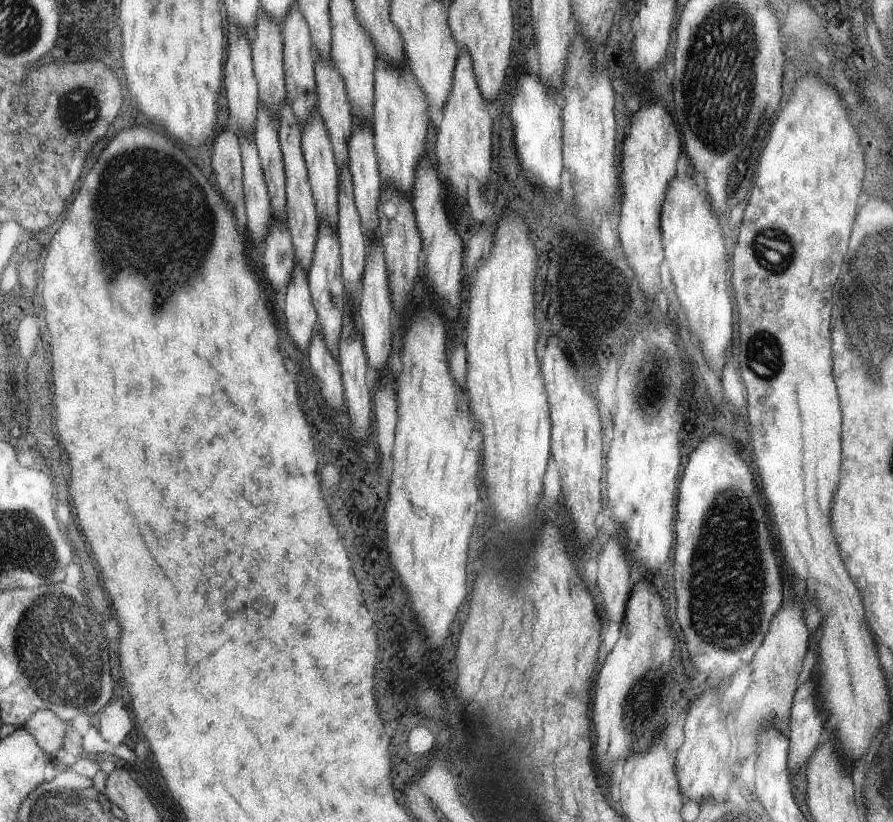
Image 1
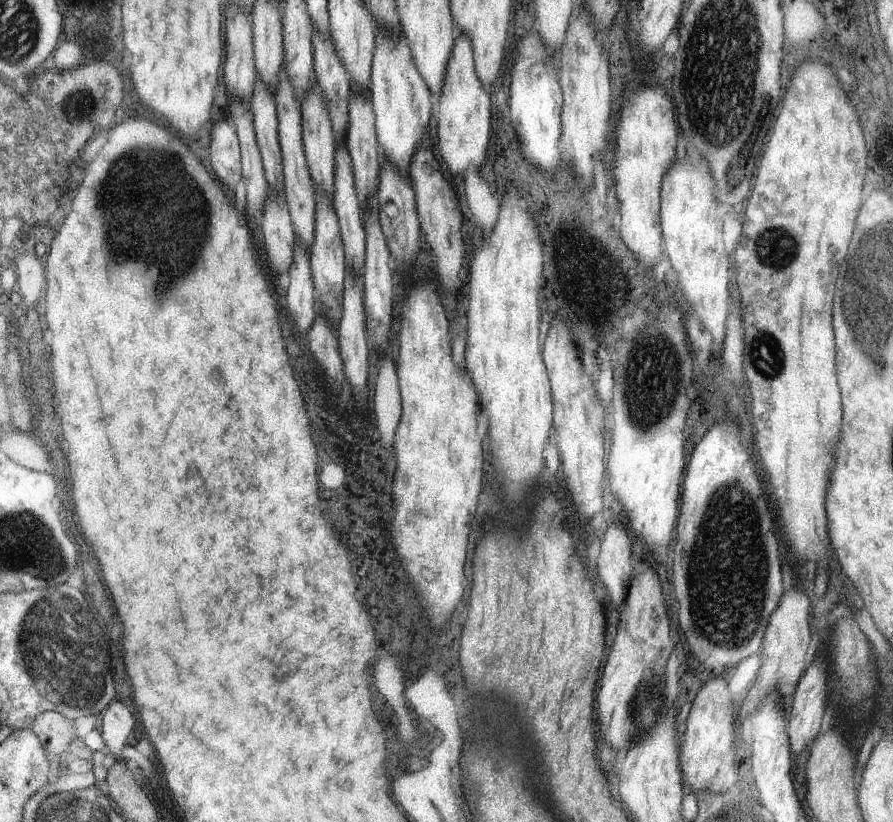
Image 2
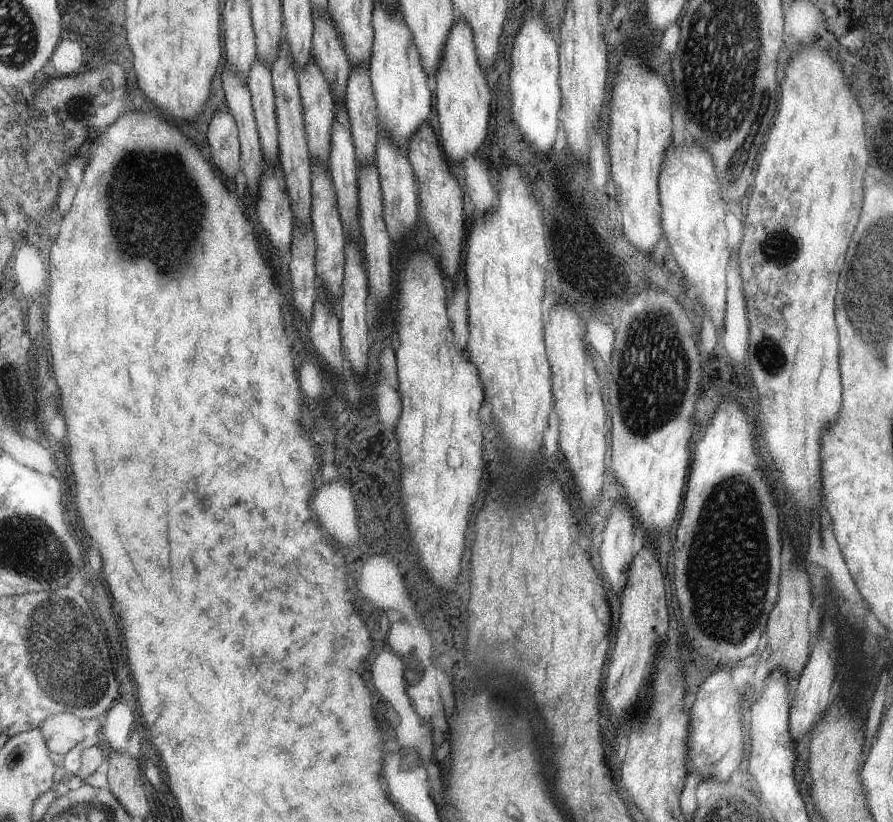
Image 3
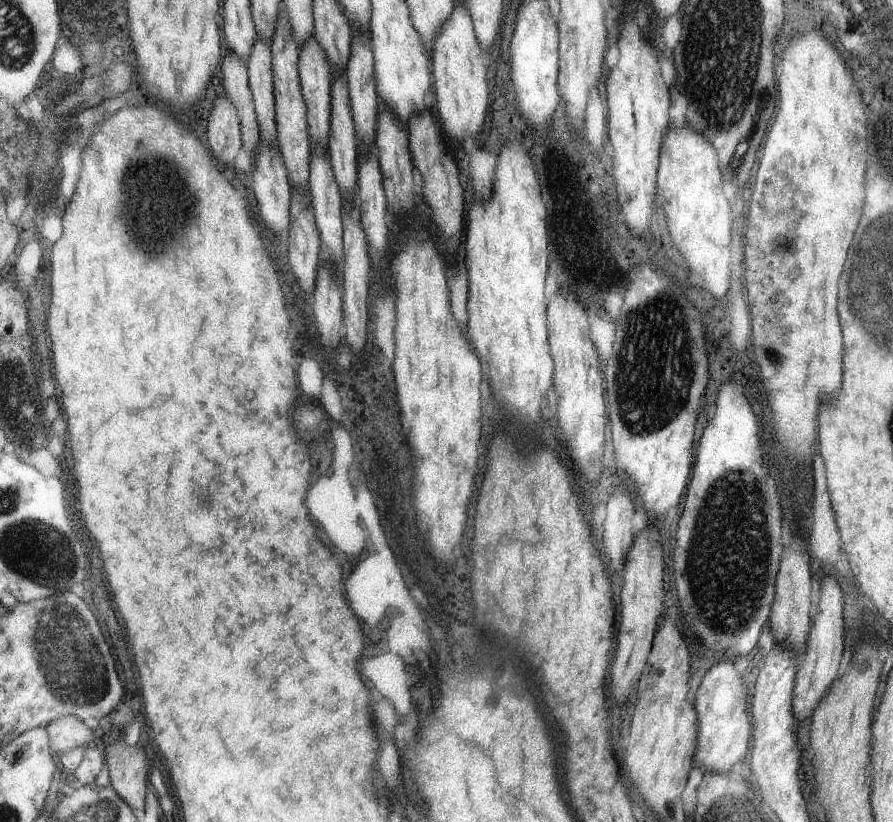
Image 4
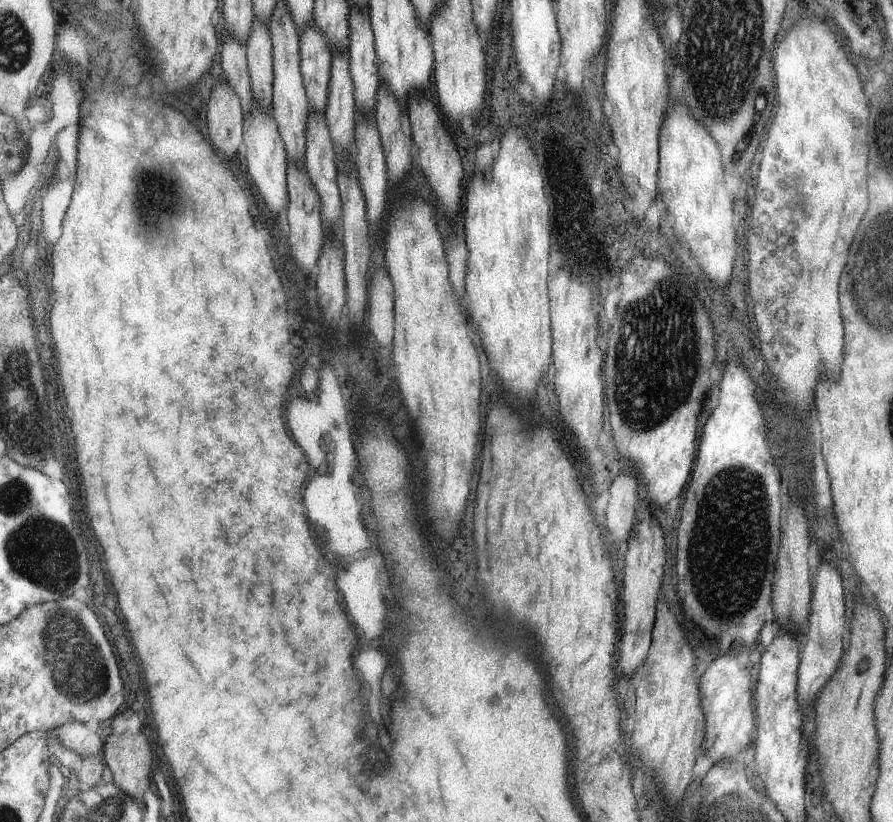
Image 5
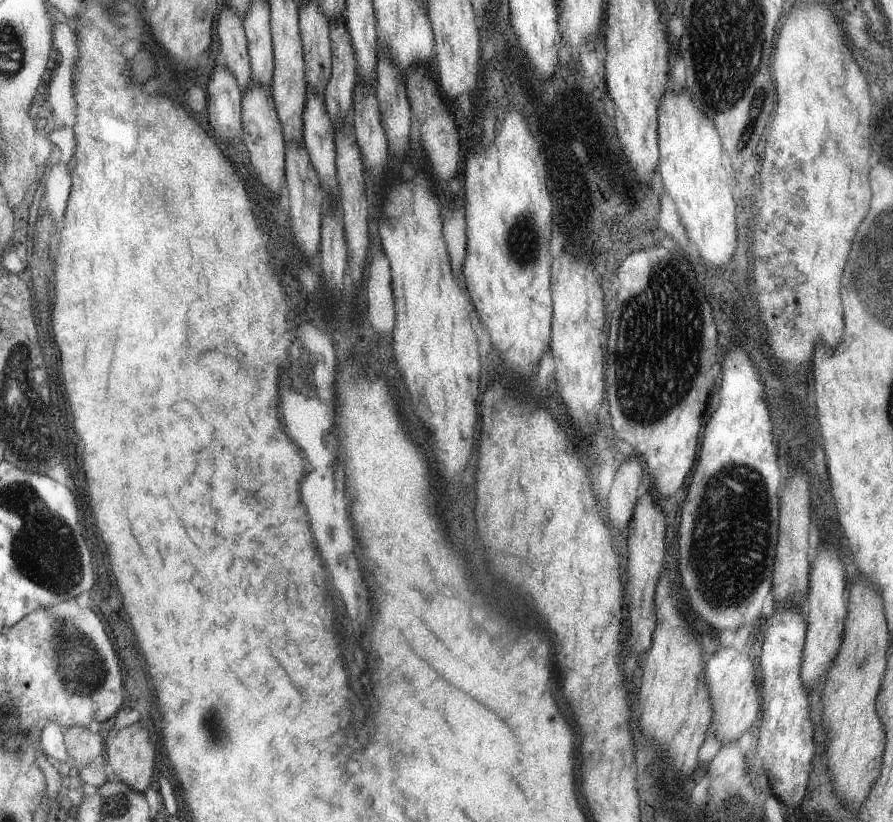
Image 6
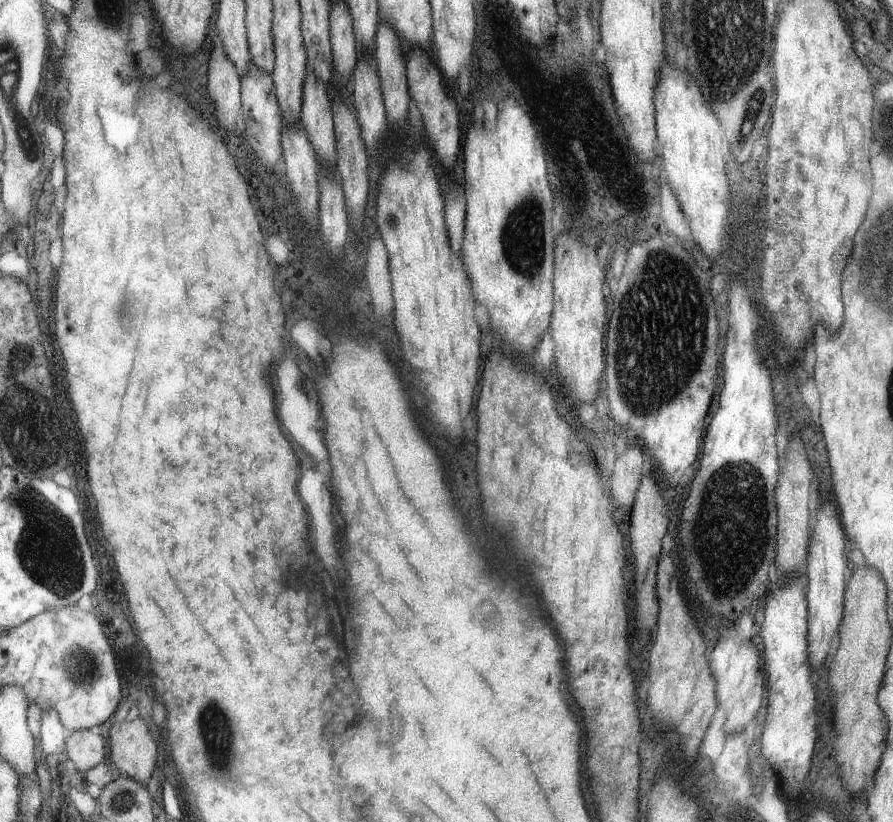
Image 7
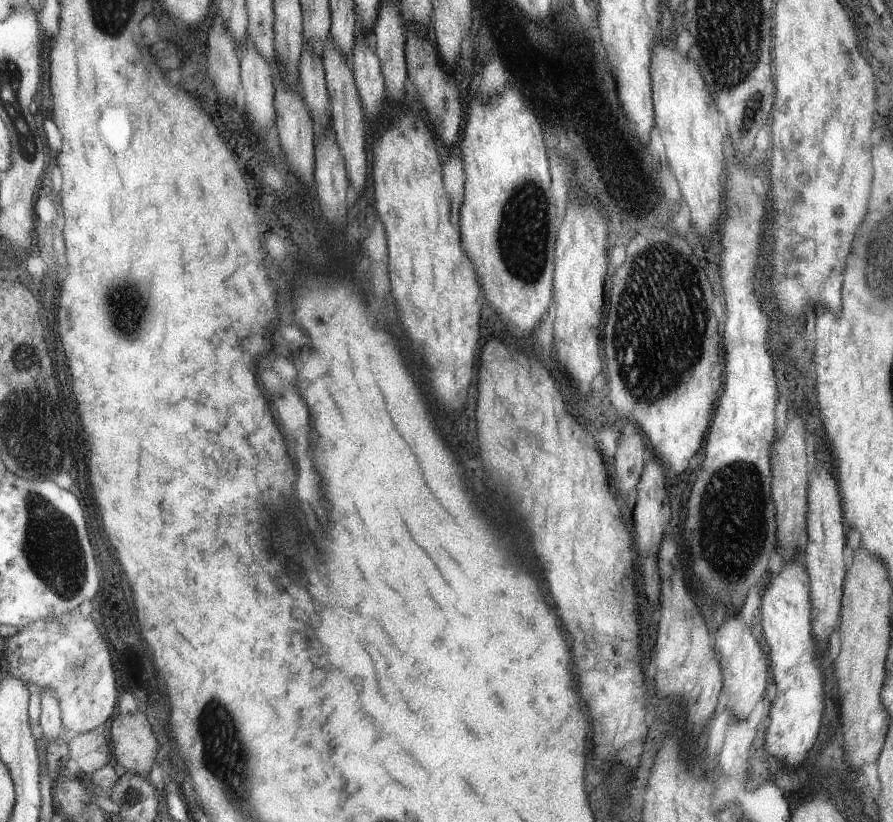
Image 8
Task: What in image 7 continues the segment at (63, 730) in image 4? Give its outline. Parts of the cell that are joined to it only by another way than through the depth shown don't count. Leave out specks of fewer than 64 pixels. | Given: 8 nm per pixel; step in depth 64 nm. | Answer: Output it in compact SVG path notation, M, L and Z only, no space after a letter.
M86 729L72 732L67 740L67 752L84 773L96 768L110 759L110 741L94 730Z

